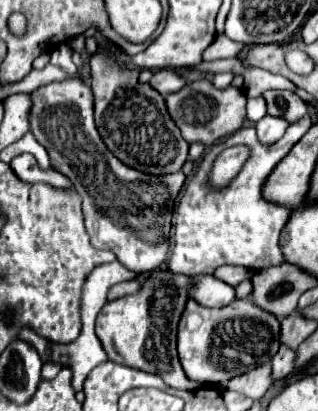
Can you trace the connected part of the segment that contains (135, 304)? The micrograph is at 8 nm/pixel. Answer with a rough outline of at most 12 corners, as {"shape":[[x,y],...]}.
{"shape":[[194,276],[150,278],[106,302],[96,336],[108,358],[200,388],[176,354]]}

